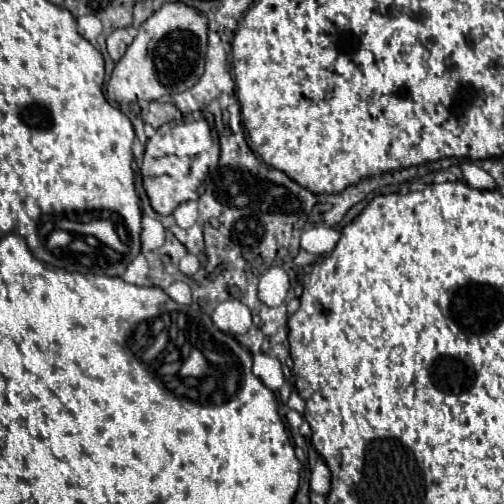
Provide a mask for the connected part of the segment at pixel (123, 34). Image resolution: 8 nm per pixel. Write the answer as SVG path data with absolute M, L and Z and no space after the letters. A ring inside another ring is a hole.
M117 28L117 30L113 30L111 34L109 34L109 38L107 38L107 50L109 50L109 56L117 62L123 54L125 54L125 50L127 50L127 46L133 42L133 38L131 38L131 34L127 32L127 28Z

